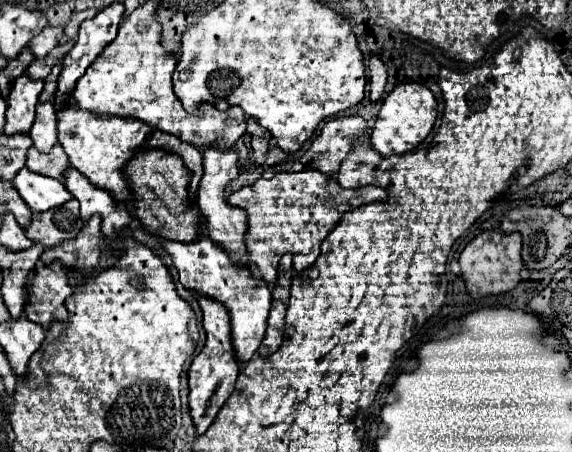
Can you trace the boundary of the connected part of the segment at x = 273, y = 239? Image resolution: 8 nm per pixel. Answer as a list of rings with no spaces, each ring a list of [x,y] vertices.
[[[303,169],[297,173],[275,173],[271,179],[257,179],[253,185],[241,187],[239,191],[229,195],[229,203],[245,209],[247,213],[247,255],[249,261],[259,267],[259,273],[267,283],[275,283],[277,265],[283,253],[293,255],[293,267],[297,271],[306,270],[317,261],[323,239],[339,223],[341,215],[357,205],[365,205],[367,201],[377,199],[387,201],[387,193],[379,187],[359,187],[343,191],[333,183],[331,177],[315,169]]]

